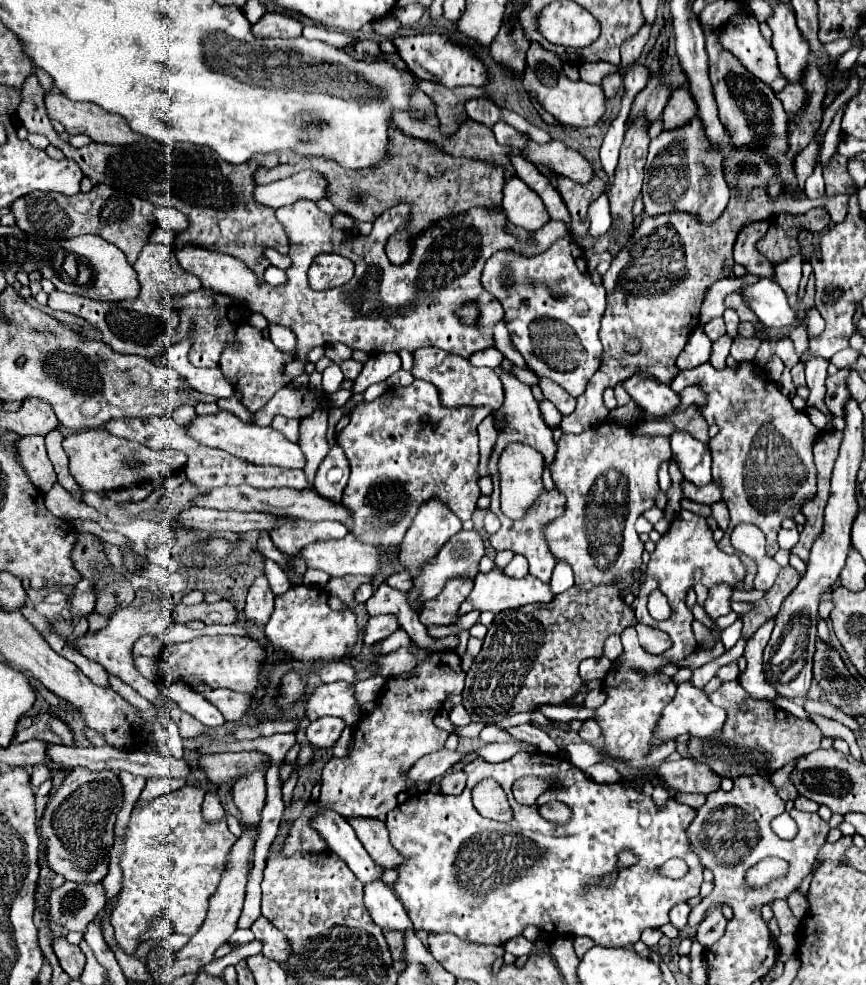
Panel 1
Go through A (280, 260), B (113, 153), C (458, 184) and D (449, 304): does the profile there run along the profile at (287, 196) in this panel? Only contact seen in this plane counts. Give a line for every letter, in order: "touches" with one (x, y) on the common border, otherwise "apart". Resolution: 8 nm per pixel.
A: apart
B: touches (258, 202)
C: touches (296, 173)
D: touches (295, 202)

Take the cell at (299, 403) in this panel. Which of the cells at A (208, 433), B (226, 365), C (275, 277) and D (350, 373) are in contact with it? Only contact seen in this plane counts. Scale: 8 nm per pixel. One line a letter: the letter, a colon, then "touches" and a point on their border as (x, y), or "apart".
A: touches (261, 425)
B: touches (269, 399)
C: apart
D: apart

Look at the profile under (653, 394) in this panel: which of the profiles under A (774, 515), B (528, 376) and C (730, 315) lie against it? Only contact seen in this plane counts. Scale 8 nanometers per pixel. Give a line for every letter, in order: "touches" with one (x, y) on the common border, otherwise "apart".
A: touches (673, 390)
B: apart
C: apart

